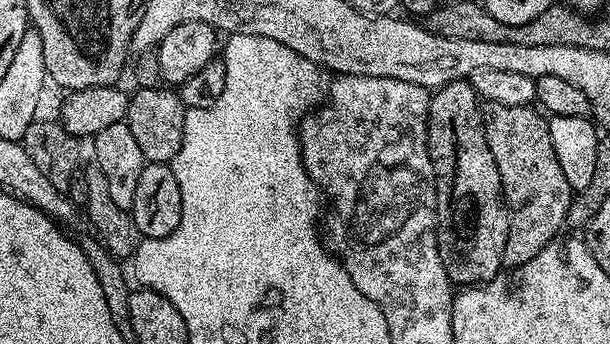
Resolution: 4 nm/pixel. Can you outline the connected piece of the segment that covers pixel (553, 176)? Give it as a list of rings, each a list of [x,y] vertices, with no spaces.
[[[490,104],[483,112],[483,124],[489,153],[493,153],[497,173],[501,173],[503,198],[511,212],[503,266],[507,269],[520,267],[525,261],[537,257],[537,253],[562,232],[559,230],[564,230],[573,192],[569,181],[565,181],[565,173],[561,173],[557,153],[553,153],[547,119],[534,106]]]

